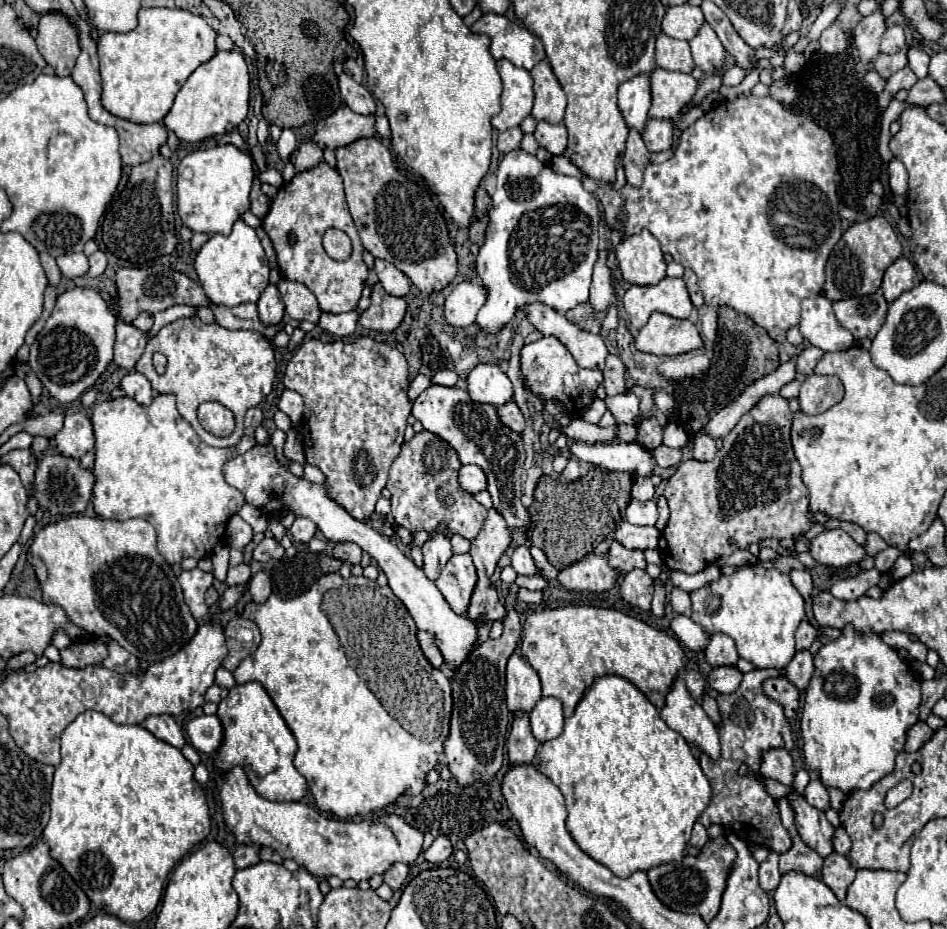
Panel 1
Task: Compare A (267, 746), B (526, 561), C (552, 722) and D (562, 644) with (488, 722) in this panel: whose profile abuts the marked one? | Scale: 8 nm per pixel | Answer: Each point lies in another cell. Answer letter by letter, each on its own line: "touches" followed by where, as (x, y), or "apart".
A: apart
B: apart
C: apart
D: touches (521, 632)

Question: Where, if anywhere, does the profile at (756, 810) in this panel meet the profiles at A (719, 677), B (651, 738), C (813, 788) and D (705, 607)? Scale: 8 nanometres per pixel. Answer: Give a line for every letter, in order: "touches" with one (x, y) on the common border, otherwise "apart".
A: touches (736, 689)
B: touches (708, 782)
C: apart
D: touches (770, 667)

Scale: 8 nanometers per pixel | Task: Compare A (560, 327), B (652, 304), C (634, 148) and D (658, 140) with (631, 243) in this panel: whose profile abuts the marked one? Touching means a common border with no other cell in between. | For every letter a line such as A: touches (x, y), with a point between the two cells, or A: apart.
A: apart
B: touches (649, 284)
C: apart
D: apart

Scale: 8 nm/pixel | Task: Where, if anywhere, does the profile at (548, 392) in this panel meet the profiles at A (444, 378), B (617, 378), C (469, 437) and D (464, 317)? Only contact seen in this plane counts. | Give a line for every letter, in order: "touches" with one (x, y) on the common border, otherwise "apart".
A: apart
B: touches (602, 376)
C: apart
D: apart

